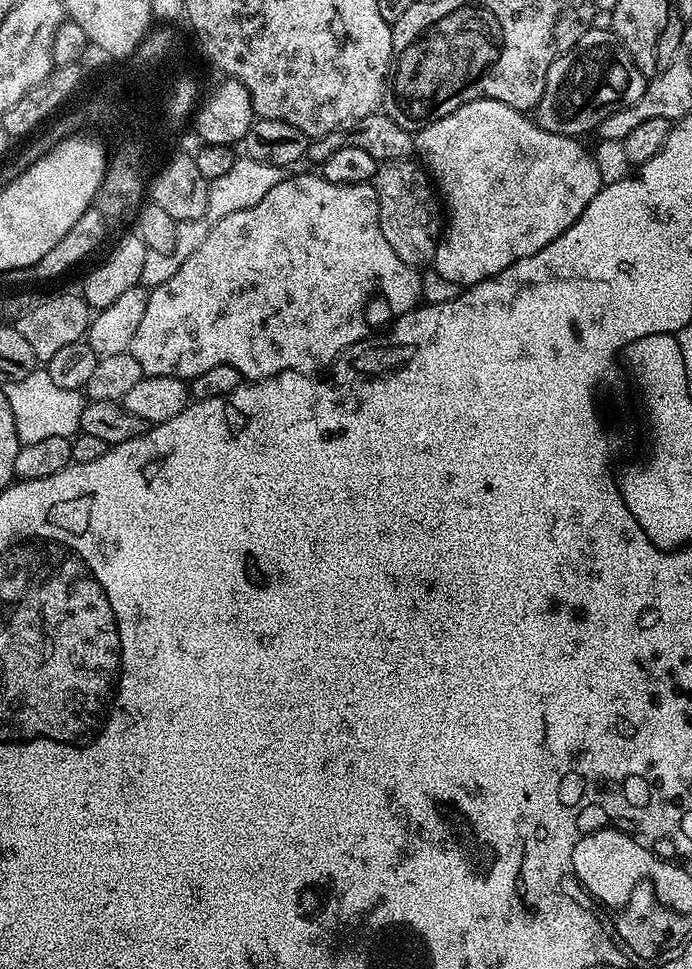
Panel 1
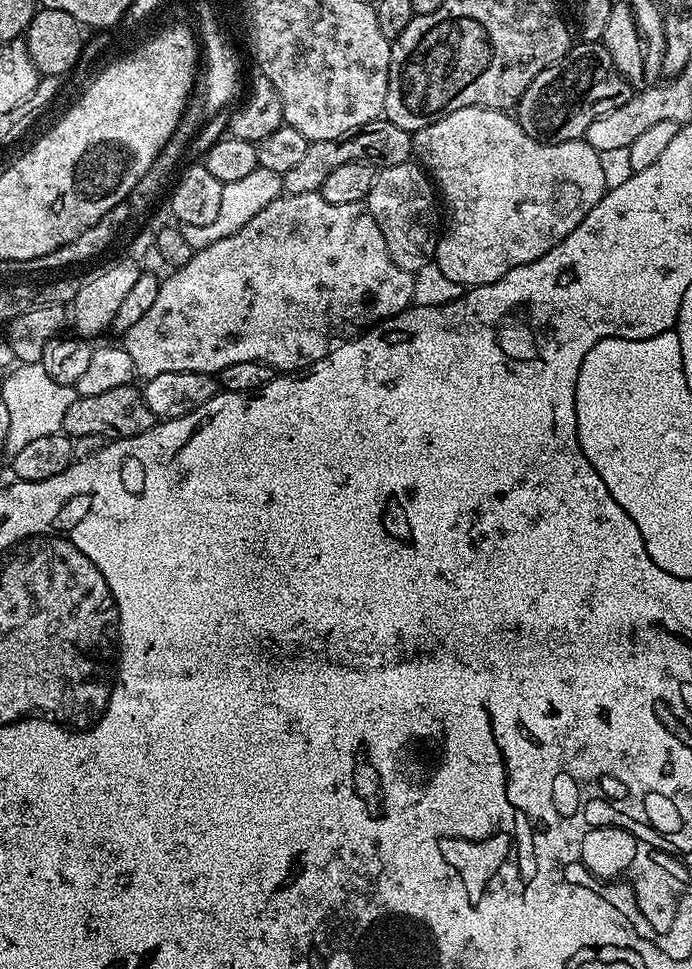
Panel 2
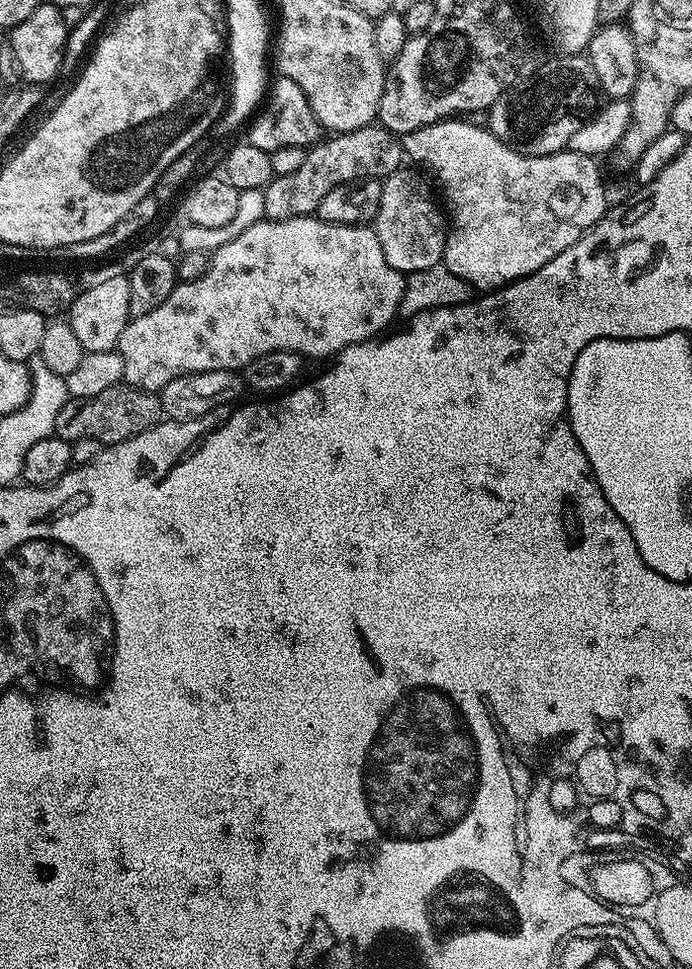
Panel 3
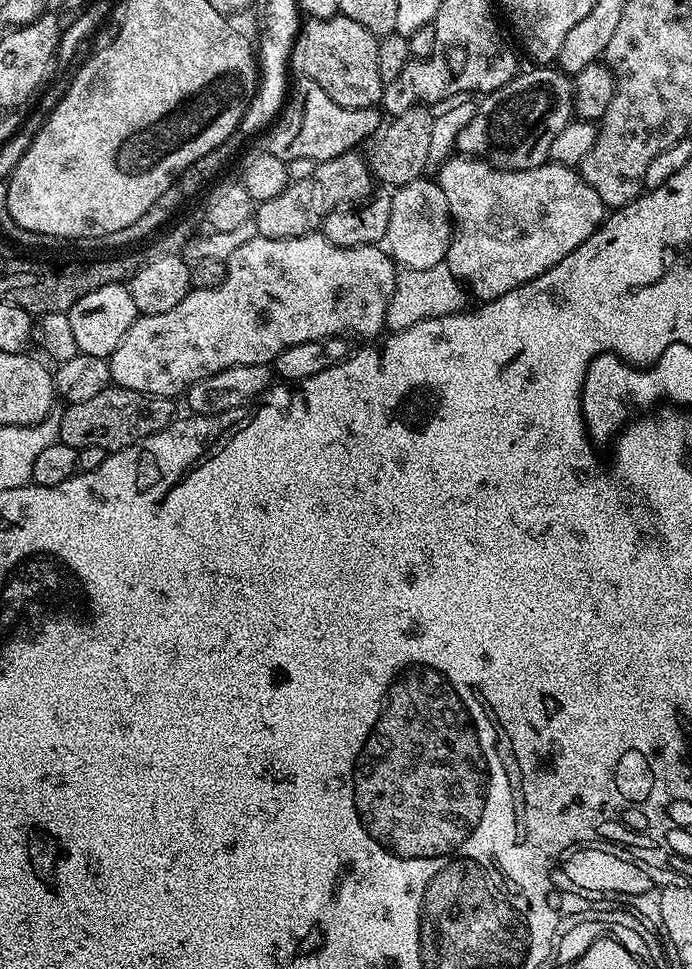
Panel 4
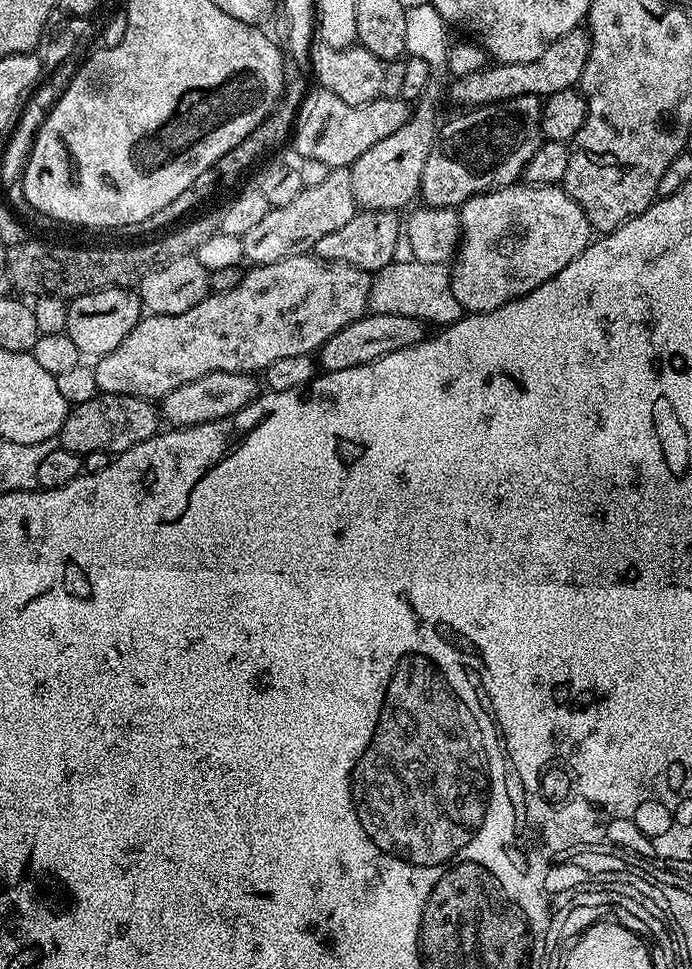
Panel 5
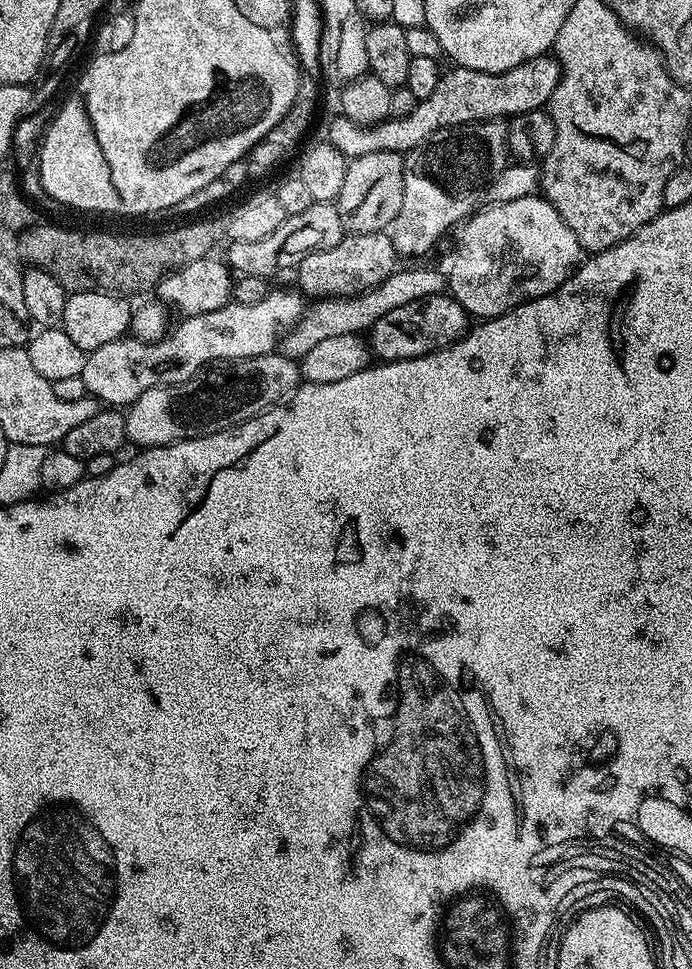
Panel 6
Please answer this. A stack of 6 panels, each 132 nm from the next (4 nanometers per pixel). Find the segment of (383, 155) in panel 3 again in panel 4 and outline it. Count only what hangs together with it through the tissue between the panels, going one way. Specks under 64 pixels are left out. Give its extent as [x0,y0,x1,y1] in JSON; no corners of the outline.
[254,151,374,238]

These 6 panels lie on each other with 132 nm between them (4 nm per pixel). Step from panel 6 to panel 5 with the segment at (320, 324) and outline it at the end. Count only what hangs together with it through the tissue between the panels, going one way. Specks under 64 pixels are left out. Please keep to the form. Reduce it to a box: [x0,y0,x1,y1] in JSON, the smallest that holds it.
[368,258,466,326]

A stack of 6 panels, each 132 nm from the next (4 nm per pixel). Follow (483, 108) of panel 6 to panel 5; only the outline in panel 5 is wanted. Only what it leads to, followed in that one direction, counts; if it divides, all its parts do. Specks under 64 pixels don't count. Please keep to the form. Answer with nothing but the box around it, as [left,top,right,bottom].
[290,27,591,170]

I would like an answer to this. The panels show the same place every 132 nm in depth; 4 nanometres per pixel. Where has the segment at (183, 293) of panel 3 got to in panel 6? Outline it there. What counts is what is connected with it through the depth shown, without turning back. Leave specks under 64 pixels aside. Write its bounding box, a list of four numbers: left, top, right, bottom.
[79,287,306,406]

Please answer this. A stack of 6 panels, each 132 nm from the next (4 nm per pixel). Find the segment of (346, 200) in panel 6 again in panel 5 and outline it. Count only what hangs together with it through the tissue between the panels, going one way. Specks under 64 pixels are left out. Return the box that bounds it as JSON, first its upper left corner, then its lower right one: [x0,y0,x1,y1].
[352,82,440,212]

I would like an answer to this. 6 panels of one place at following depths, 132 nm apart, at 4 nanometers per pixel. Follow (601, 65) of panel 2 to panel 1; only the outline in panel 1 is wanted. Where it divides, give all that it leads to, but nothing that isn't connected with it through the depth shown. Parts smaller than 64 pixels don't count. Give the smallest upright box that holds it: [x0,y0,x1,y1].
[534,26,646,137]

